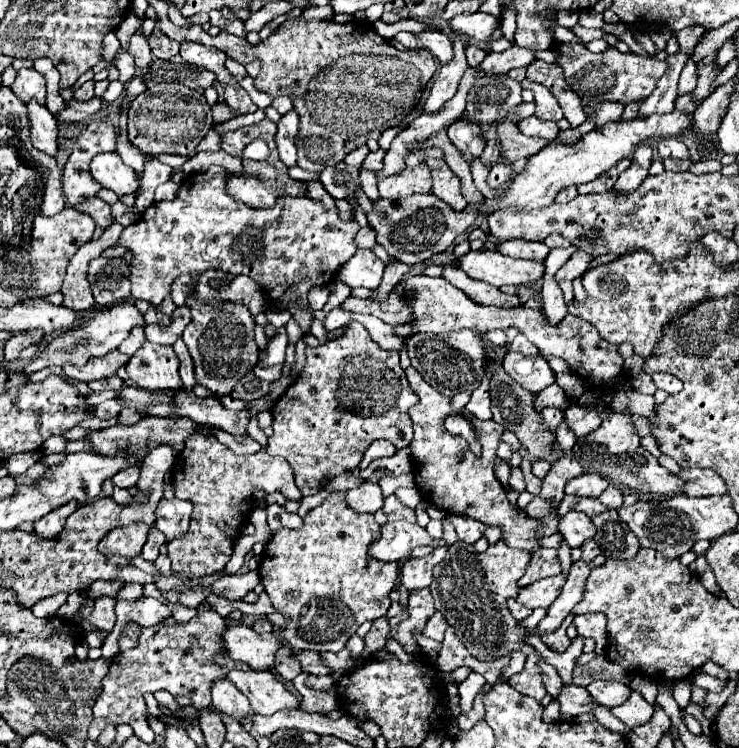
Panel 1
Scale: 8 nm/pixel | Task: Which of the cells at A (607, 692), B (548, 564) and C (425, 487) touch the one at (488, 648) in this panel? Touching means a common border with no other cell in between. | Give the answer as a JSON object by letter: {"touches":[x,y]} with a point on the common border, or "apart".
{"A":"apart","B":{"touches":[525,570]},"C":{"touches":[515,547]}}

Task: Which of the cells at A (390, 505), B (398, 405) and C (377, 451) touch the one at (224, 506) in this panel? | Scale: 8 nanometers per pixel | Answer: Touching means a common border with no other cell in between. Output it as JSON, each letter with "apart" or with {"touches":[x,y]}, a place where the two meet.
{"A":"apart","B":{"touches":[291,468]},"C":"apart"}

